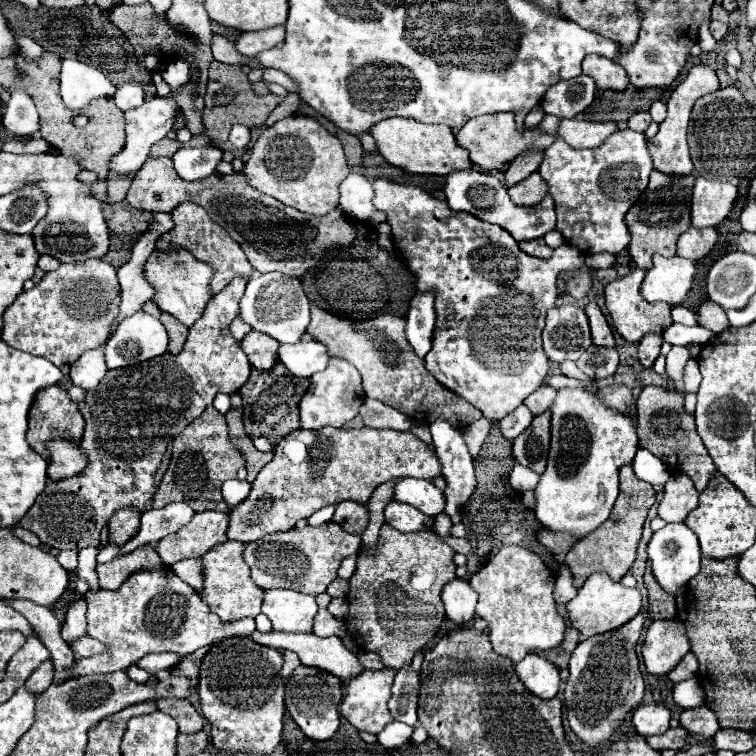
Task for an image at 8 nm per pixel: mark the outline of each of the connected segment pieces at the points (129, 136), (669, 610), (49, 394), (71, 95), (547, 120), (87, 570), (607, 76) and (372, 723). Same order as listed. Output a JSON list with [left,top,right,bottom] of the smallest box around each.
[[108,97,176,175],[644,569,678,619],[26,385,84,459],[60,59,116,109],[538,115,558,135],[76,547,98,591],[582,55,628,91],[340,667,396,733]]

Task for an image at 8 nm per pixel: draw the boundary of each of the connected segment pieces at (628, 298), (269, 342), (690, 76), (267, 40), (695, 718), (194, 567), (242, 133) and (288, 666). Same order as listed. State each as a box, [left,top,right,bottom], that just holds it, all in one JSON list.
[[604,269,672,343],[242,331,280,371],[648,65,718,175],[234,25,286,55],[680,705,720,739],[172,559,202,591],[228,125,250,149],[280,651,302,677]]

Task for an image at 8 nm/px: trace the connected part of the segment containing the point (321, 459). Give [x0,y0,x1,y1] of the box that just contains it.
[228,427,442,543]

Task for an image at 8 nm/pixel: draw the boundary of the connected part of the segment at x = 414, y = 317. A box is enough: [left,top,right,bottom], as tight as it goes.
[406,293,434,357]

